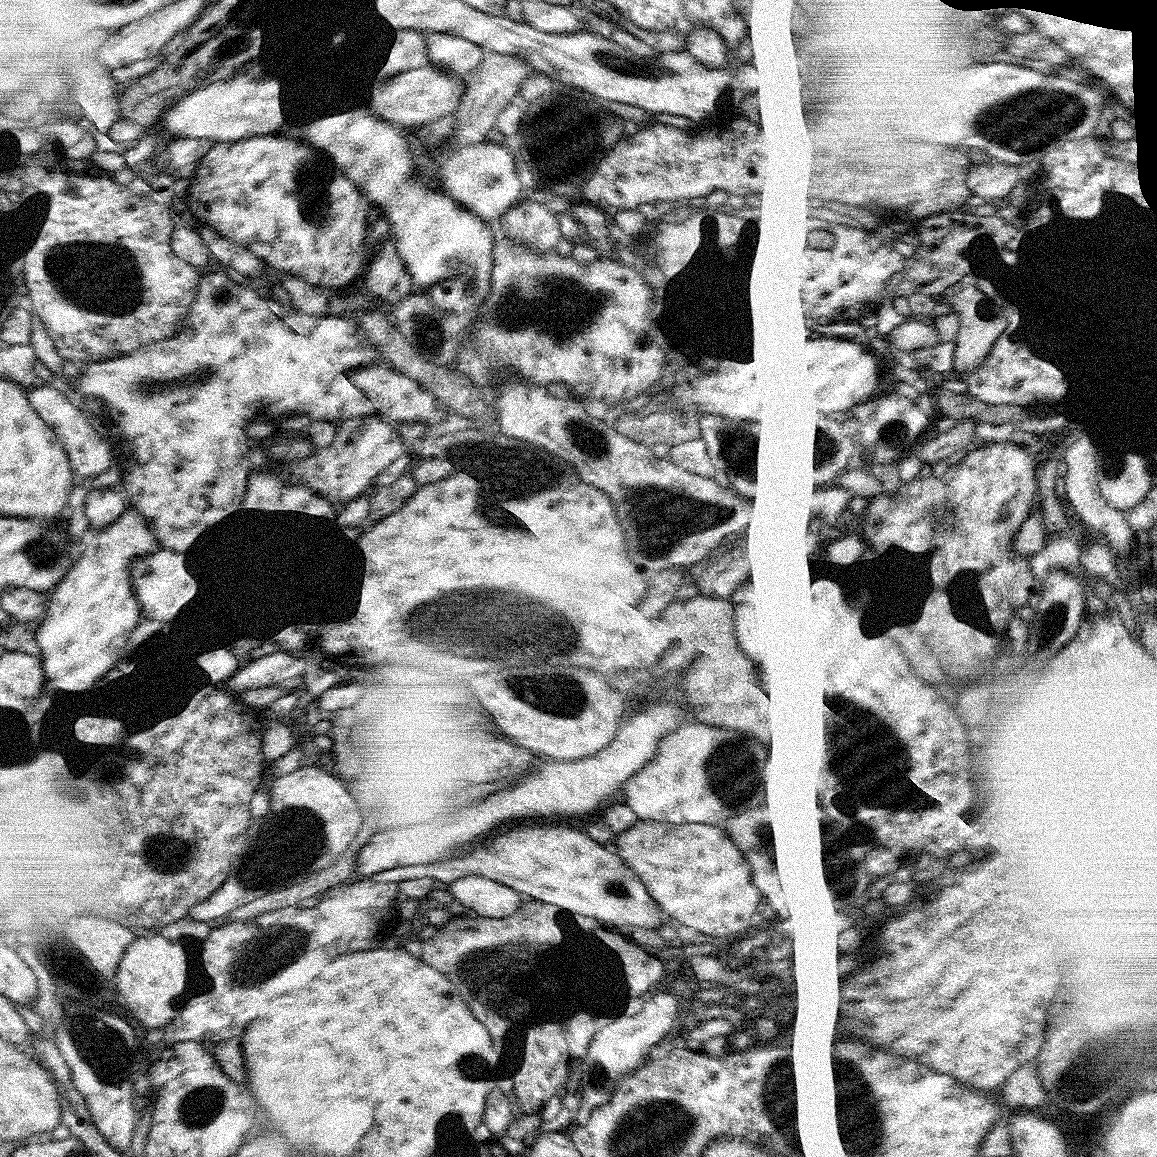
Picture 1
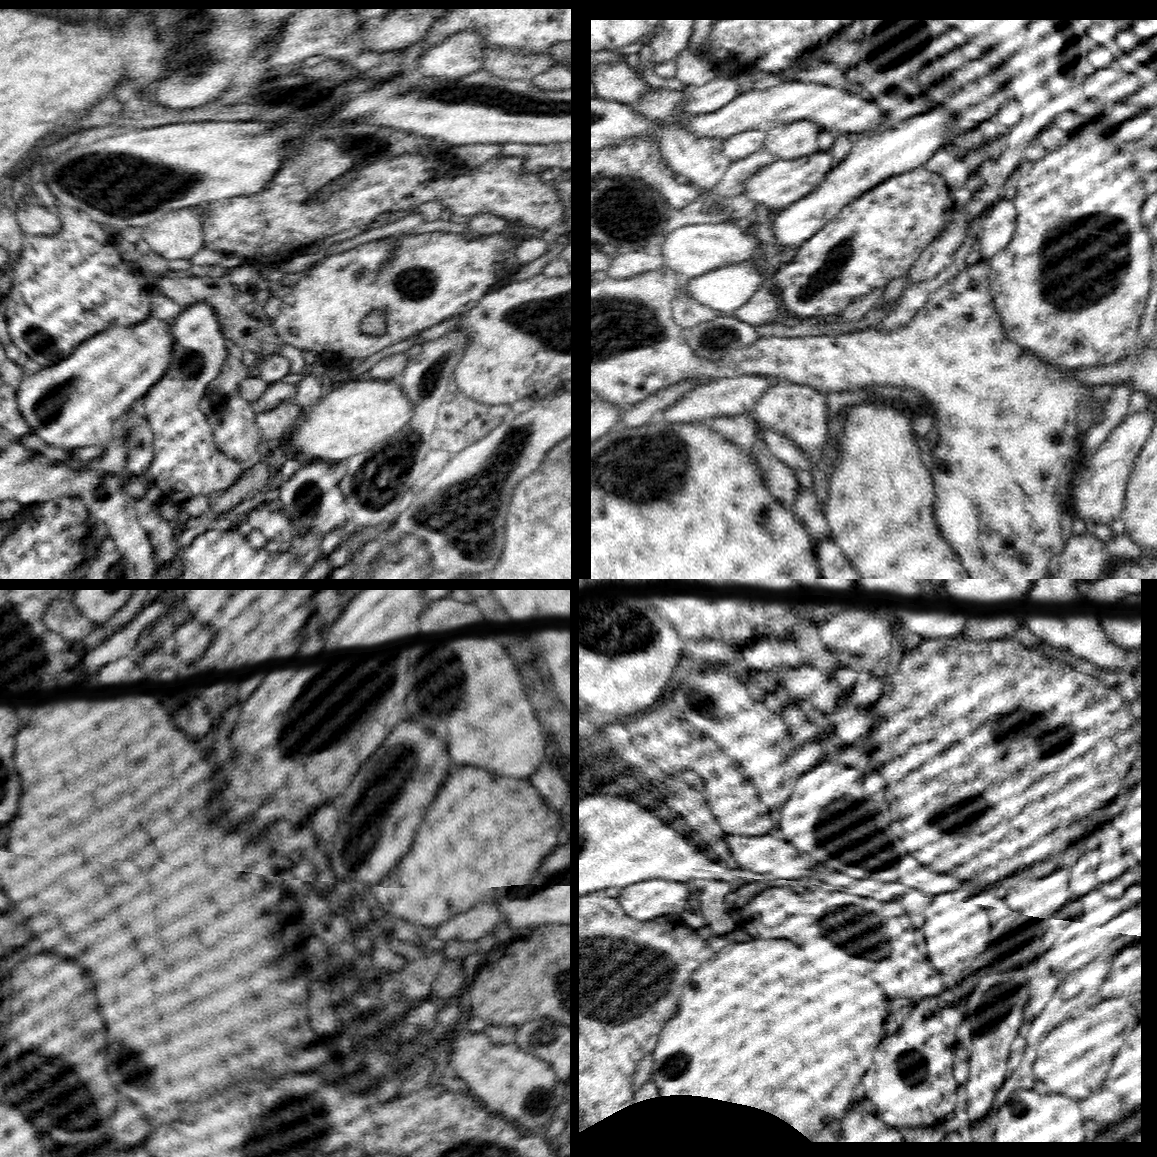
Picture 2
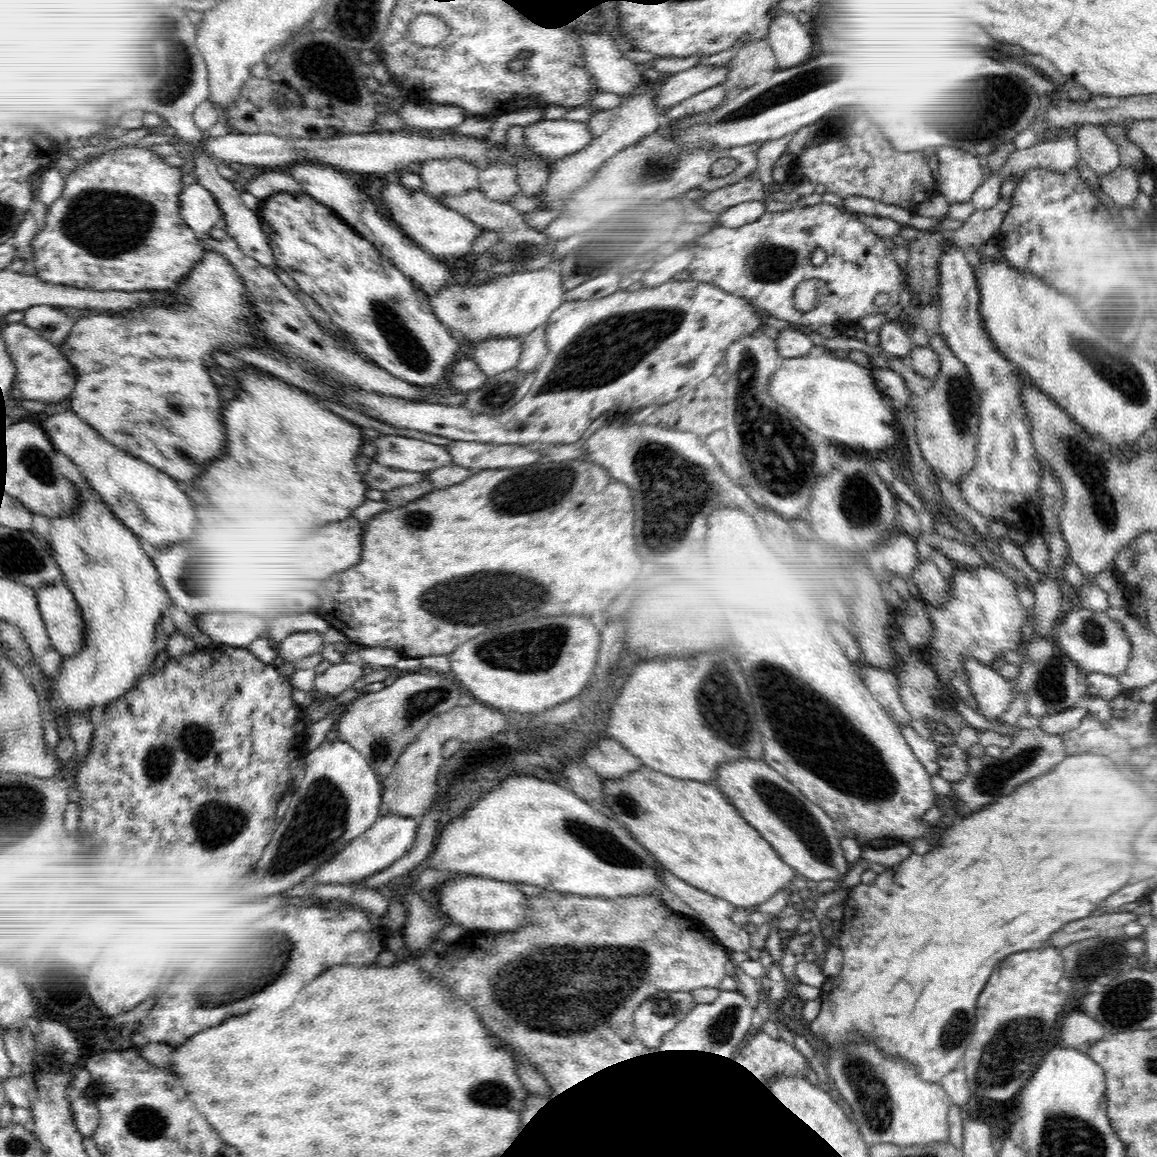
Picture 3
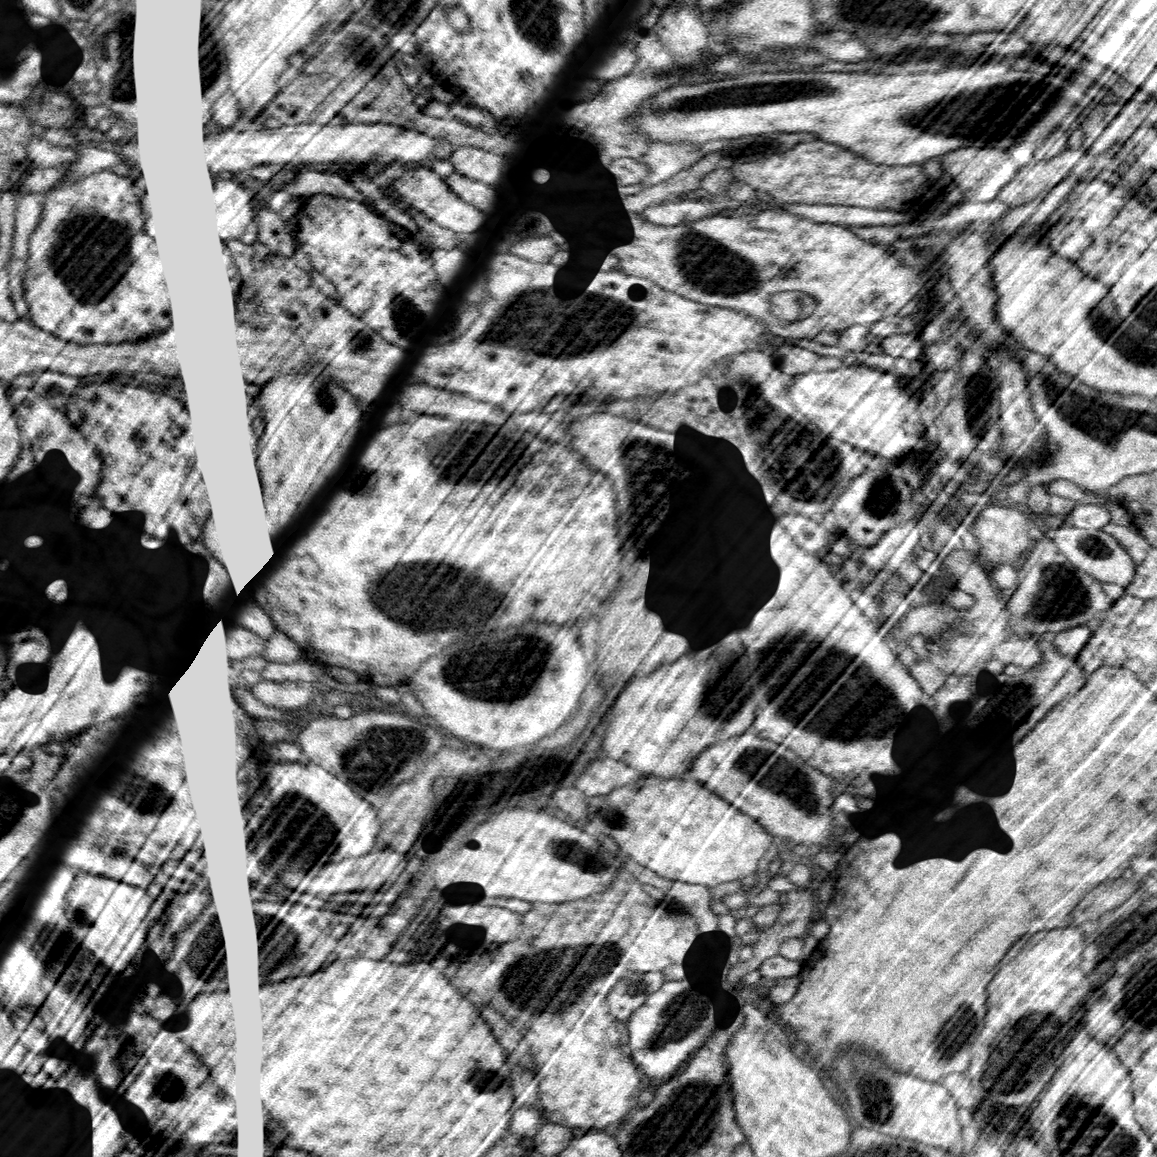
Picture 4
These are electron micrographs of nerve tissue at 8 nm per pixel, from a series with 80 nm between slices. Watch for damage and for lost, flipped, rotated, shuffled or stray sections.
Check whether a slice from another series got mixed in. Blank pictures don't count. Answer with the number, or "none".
none

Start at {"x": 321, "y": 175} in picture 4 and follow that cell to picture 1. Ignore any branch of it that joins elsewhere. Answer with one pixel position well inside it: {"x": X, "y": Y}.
{"x": 188, "y": 155}

